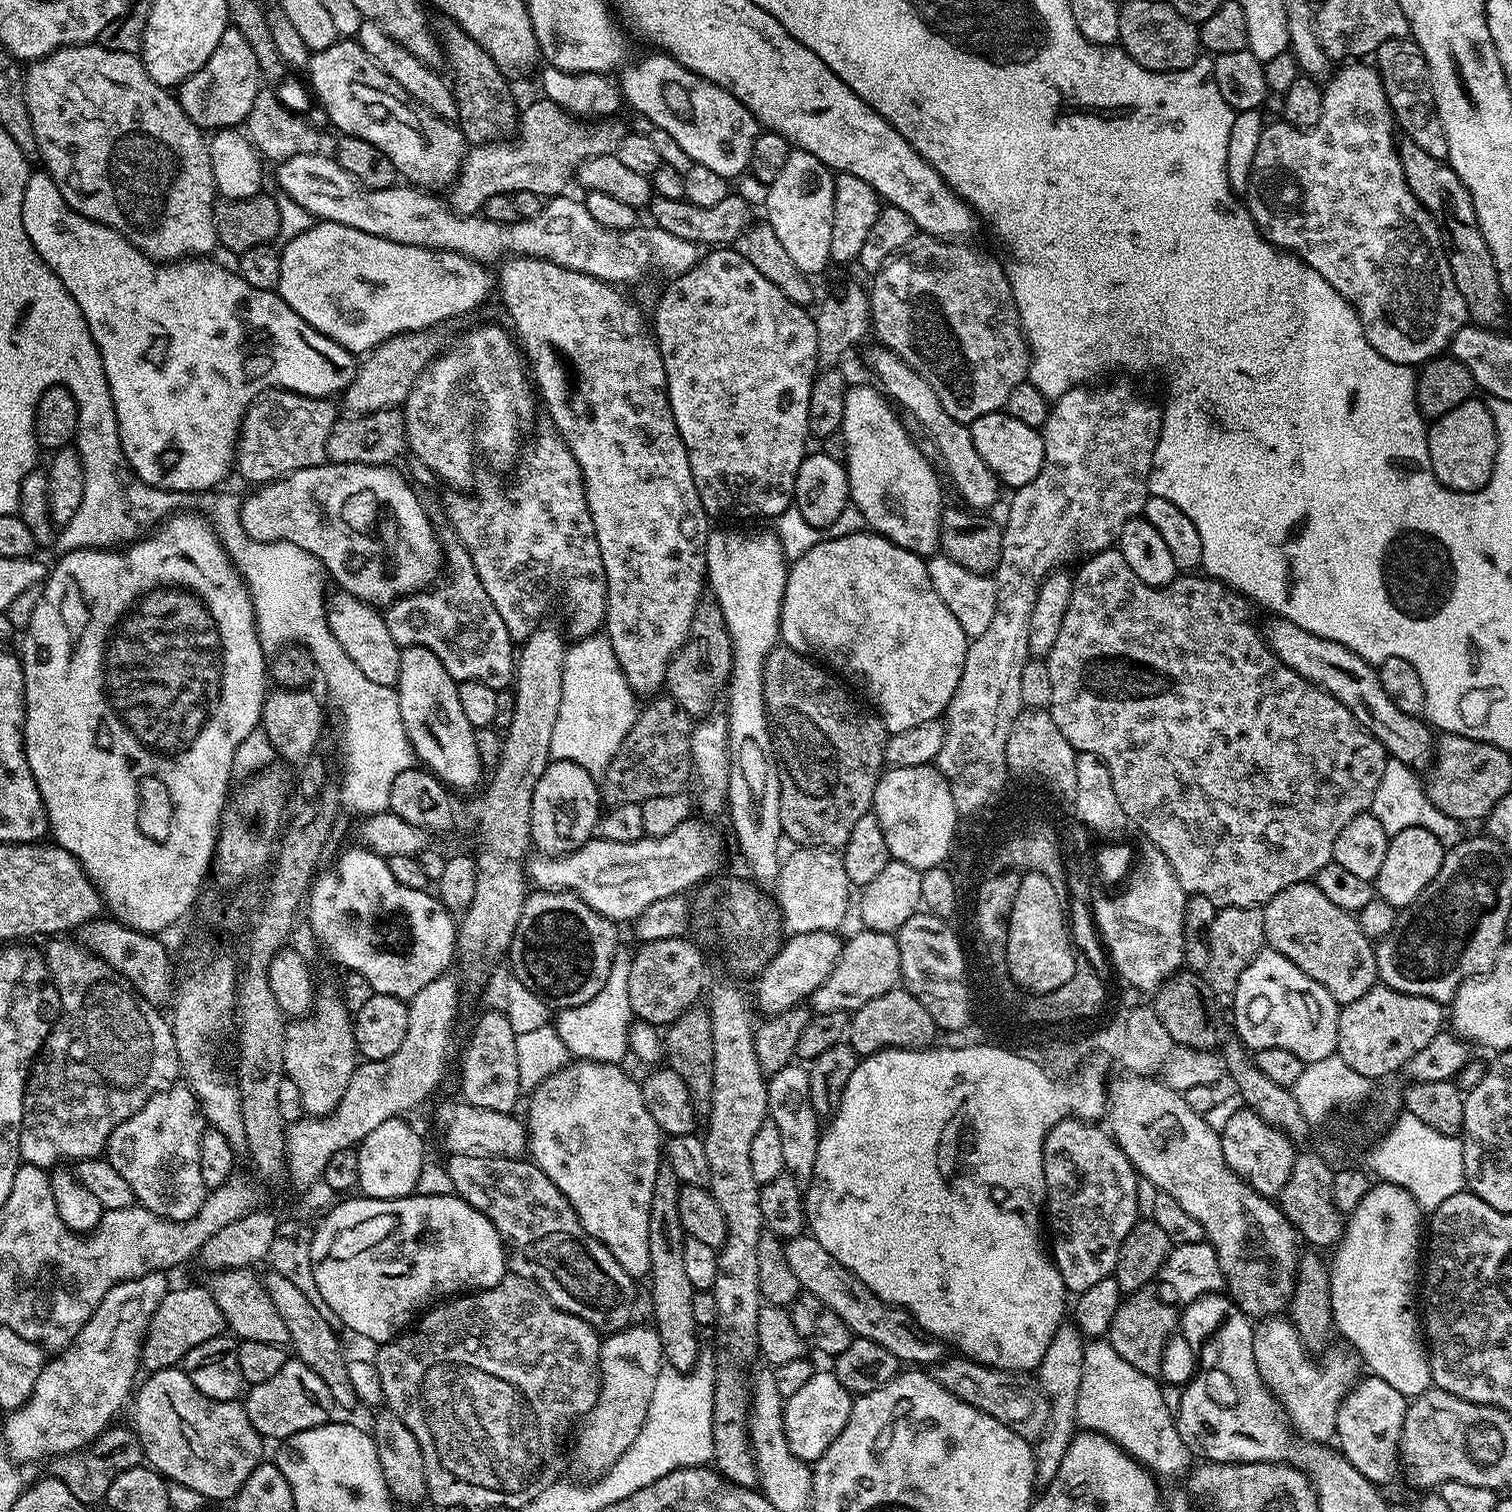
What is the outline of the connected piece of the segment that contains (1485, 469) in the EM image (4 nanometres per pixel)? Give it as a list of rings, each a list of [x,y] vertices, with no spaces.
[[[1479,398],[1462,402],[1462,406],[1454,406],[1450,414],[1442,414],[1437,420],[1431,421],[1428,430],[1428,449],[1434,474],[1440,484],[1453,492],[1474,494],[1480,488],[1491,485],[1499,445],[1492,409]]]

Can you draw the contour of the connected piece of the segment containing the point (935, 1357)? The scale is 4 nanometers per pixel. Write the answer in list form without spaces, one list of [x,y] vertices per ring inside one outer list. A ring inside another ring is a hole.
[[[811,1234],[791,1237],[785,1243],[784,1253],[801,1289],[814,1294],[814,1298],[818,1298],[818,1302],[827,1311],[838,1314],[838,1318],[842,1318],[842,1322],[850,1326],[853,1337],[861,1336],[870,1342],[878,1342],[878,1346],[886,1346],[890,1354],[894,1354],[908,1366],[931,1366],[944,1359],[944,1341],[925,1330],[904,1308],[884,1303],[882,1298],[878,1298],[878,1294],[874,1294],[874,1290],[870,1290],[870,1286],[866,1286],[853,1272],[846,1270],[846,1266],[842,1266],[842,1262],[838,1262],[834,1254],[822,1250],[822,1242],[818,1242]]]

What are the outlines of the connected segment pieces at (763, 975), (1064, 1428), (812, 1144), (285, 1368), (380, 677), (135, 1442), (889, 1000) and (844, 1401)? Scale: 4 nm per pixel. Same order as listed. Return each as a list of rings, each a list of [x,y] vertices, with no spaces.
[[[815,932],[814,934],[792,934],[781,943],[780,949],[774,954],[774,958],[755,977],[756,1000],[764,1007],[765,1017],[777,1016],[787,1008],[797,1007],[801,1002],[807,1001],[830,978],[830,970],[834,970],[836,963],[840,961],[840,952],[844,949],[844,940],[836,932]]]
[[[1065,1322],[1054,1334],[1046,1354],[1038,1369],[1038,1383],[1044,1389],[1050,1402],[1050,1422],[1043,1436],[1035,1441],[1036,1482],[1047,1486],[1058,1474],[1058,1466],[1062,1466],[1062,1458],[1066,1458],[1066,1450],[1072,1437],[1077,1435],[1076,1407],[1078,1406],[1078,1386],[1082,1382],[1082,1366],[1084,1365],[1085,1337],[1080,1335],[1080,1329],[1075,1323]]]
[[[793,1062],[782,1070],[771,1073],[768,1082],[768,1114],[778,1126],[782,1141],[784,1171],[794,1177],[801,1186],[807,1185],[814,1174],[814,1158],[818,1158],[818,1142],[822,1131],[821,1119],[810,1102],[810,1078],[807,1067]]]
[[[290,1358],[267,1382],[253,1384],[247,1389],[244,1408],[248,1411],[254,1430],[258,1430],[265,1438],[273,1436],[276,1442],[288,1436],[298,1434],[302,1430],[310,1430],[319,1424],[329,1423],[333,1419],[332,1395],[326,1382],[302,1361]]]
[[[333,591],[327,597],[328,625],[338,638],[338,646],[346,650],[350,662],[370,678],[370,682],[378,682],[378,686],[393,687],[398,682],[400,669],[400,645],[390,638],[390,630],[384,621],[384,612],[379,607],[367,604],[364,600],[354,598],[348,592]]]
[[[109,1426],[88,1447],[82,1448],[78,1452],[68,1452],[64,1456],[51,1457],[51,1479],[62,1482],[62,1486],[67,1486],[70,1494],[74,1494],[74,1498],[78,1498],[78,1502],[82,1502],[86,1506],[92,1506],[99,1500],[100,1503],[107,1501],[108,1491],[114,1478],[118,1478],[118,1474],[124,1473],[125,1470],[141,1467],[145,1463],[142,1442],[135,1430],[131,1427],[116,1427]]]
[[[903,986],[892,988],[878,998],[870,998],[866,1006],[851,1013],[846,1043],[855,1050],[857,1057],[872,1056],[875,1052],[882,1052],[885,1048],[926,1048],[933,1043],[938,1035],[934,1018],[930,1018],[926,1006],[914,998]]]
[[[818,1370],[795,1393],[787,1396],[784,1402],[784,1429],[786,1442],[790,1442],[790,1450],[800,1460],[815,1462],[822,1458],[822,1454],[842,1434],[846,1422],[850,1418],[853,1402],[852,1393],[838,1382],[835,1371]]]

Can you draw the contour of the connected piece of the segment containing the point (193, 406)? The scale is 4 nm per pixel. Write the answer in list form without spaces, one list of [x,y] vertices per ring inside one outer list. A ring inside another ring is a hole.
[[[33,171],[26,182],[26,194],[22,194],[22,226],[26,226],[26,234],[38,250],[38,254],[58,274],[62,286],[70,290],[74,302],[82,310],[86,318],[86,326],[94,338],[100,351],[102,366],[106,370],[106,382],[110,386],[110,394],[114,398],[114,414],[118,418],[118,434],[122,442],[122,450],[126,454],[128,464],[136,477],[146,482],[151,488],[161,488],[167,492],[195,492],[197,494],[215,489],[231,473],[236,458],[236,440],[240,437],[240,424],[244,420],[250,405],[260,399],[266,392],[284,390],[291,380],[300,380],[298,390],[303,396],[319,396],[332,398],[343,393],[344,389],[354,382],[358,360],[353,353],[346,351],[338,342],[326,338],[314,326],[310,326],[292,309],[276,292],[258,290],[250,286],[250,282],[240,279],[239,271],[227,272],[212,258],[185,258],[179,262],[157,262],[149,256],[143,256],[128,239],[110,226],[94,222],[82,214],[75,212],[66,202],[66,198],[58,190],[47,171]]]

